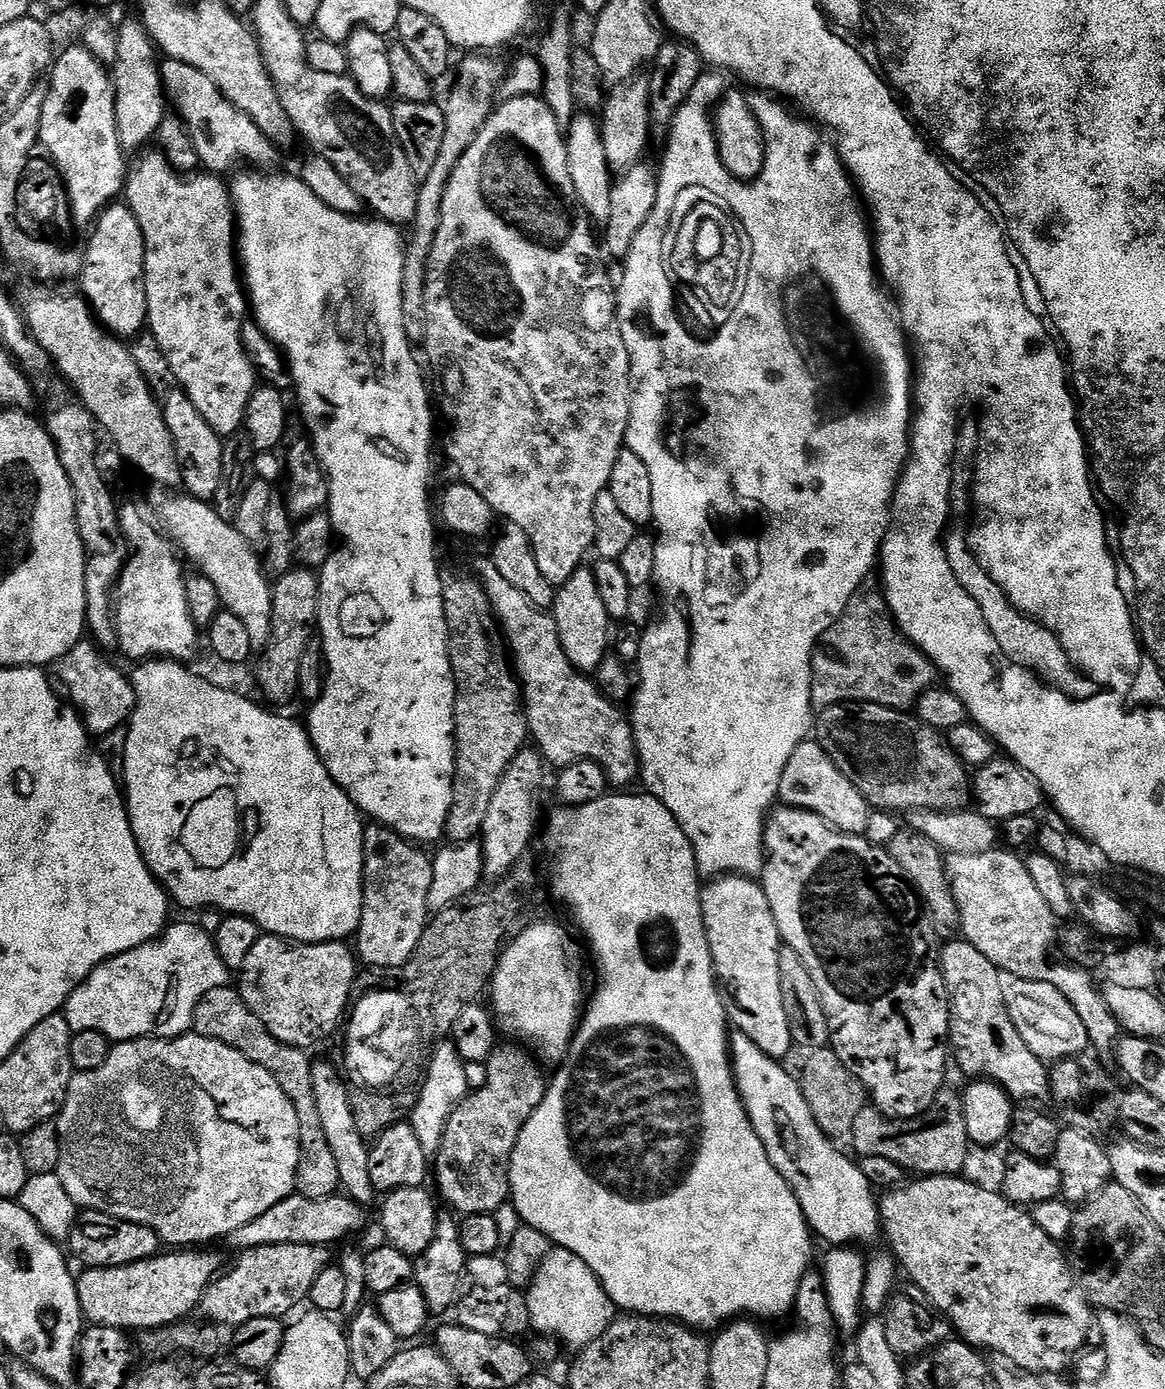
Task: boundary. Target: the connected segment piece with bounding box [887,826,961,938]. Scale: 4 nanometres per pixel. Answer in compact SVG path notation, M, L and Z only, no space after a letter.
M907 826L901 827L900 832L894 834L887 850L894 858L894 862L898 862L902 870L906 870L909 884L920 893L920 899L924 901L924 907L932 918L932 927L935 928L937 937L955 937L961 931L960 910L948 878L945 853L941 852L940 847L934 842L930 842L930 838L918 834Z

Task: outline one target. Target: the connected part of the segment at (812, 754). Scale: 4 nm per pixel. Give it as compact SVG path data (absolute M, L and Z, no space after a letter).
M815 739L803 740L798 750L790 754L790 762L786 762L786 770L782 770L778 800L789 808L801 808L818 814L837 832L844 832L848 836L863 836L866 830L870 811L868 800L854 786L854 782L850 782L850 778L846 778L846 774L834 766L826 750L822 750Z

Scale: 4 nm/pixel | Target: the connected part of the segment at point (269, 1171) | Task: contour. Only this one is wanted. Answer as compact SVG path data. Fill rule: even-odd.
M185 1034L175 1038L141 1038L117 1043L98 1070L73 1075L64 1108L55 1125L56 1133L60 1135L58 1175L62 1186L66 1186L66 1194L70 1194L76 1205L152 1228L165 1245L172 1244L168 1246L204 1246L207 1240L216 1240L219 1236L231 1237L234 1230L246 1226L246 1222L254 1222L254 1218L262 1218L270 1206L278 1206L278 1202L296 1192L300 1127L290 1098L282 1094L282 1086L274 1082L274 1074L270 1074L270 1070L262 1070L262 1066L250 1062L250 1058L238 1050L205 1036Z

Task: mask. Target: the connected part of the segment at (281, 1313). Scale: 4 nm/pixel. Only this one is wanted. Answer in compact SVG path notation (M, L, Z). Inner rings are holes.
M275 1244L274 1246L258 1246L239 1253L236 1265L223 1274L217 1275L212 1285L204 1292L204 1297L200 1299L199 1311L204 1312L205 1321L213 1325L229 1324L232 1330L238 1329L246 1322L254 1318L266 1318L275 1316L277 1318L287 1317L287 1312L291 1308L296 1308L300 1303L308 1300L308 1292L314 1286L314 1278L322 1274L333 1263L331 1252L322 1244Z

